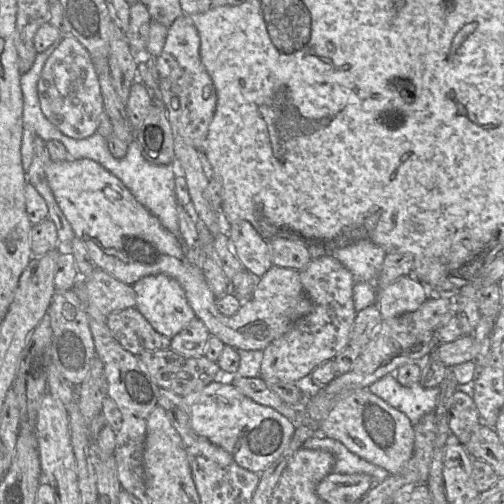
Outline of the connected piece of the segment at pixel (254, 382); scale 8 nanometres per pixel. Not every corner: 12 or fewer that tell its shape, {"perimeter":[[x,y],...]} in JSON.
{"perimeter":[[260,376],[231,384],[254,402],[294,424],[300,413],[271,391]]}

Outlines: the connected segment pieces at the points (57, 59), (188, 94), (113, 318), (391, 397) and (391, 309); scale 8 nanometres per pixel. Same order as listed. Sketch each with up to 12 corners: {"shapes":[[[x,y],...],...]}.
{"shapes":[[[62,34],[37,90],[64,135],[97,132],[104,111],[89,52]],[[182,14],[154,65],[165,110],[202,152],[217,93],[200,37]],[[136,308],[106,316],[120,345],[135,356],[170,349]],[[395,374],[369,390],[416,425],[433,412],[440,389],[402,386]],[[408,275],[380,288],[386,320],[418,310],[426,287]]]}

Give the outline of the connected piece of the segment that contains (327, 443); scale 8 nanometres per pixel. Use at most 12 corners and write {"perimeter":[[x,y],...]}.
{"perimeter":[[320,433],[304,448],[330,452],[335,473],[368,474],[373,484],[386,470],[360,458],[340,441]]}

